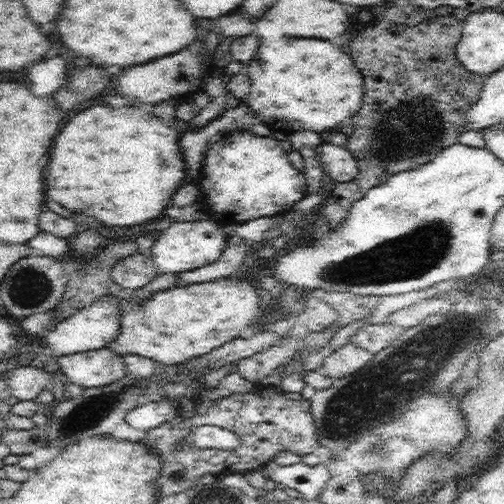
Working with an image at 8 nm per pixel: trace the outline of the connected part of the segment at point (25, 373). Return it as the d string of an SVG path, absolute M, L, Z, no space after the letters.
M21 366L11 370L6 376L6 381L10 385L12 395L21 400L32 400L41 392L46 390L46 386L51 381L58 380L59 376L36 366Z

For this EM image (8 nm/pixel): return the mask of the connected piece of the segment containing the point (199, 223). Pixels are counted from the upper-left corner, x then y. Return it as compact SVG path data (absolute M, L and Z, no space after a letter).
M212 219L175 221L156 236L150 246L149 255L160 267L160 272L184 272L193 268L202 268L202 266L212 264L223 252L228 237L224 227L225 224L216 224L216 221Z

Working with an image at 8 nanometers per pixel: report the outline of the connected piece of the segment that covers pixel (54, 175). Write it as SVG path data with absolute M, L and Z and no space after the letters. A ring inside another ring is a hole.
M94 104L86 110L76 112L60 134L54 136L50 162L44 174L44 194L60 204L64 210L76 210L92 216L94 222L104 226L128 226L142 224L163 217L176 187L186 177L177 140L178 133L166 125L147 108L133 106L114 108L112 104Z

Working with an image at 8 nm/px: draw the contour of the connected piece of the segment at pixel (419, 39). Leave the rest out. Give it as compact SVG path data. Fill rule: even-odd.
M458 14L426 16L416 26L392 22L388 18L364 28L350 42L350 58L364 76L362 106L352 116L352 132L346 135L346 148L356 160L354 176L345 183L337 183L329 192L322 212L330 222L337 223L347 211L350 203L369 188L385 183L398 172L414 170L434 160L442 150L458 144L458 138L468 131L469 110L479 99L483 79L470 74L455 58L455 44L465 23Z

